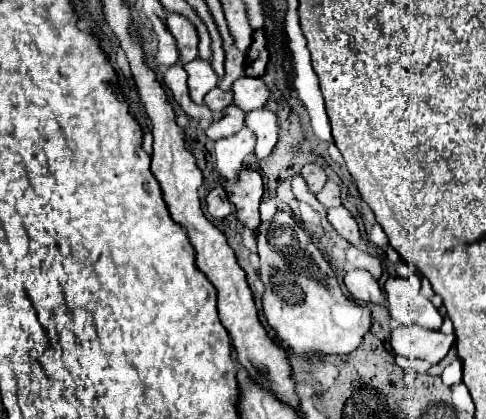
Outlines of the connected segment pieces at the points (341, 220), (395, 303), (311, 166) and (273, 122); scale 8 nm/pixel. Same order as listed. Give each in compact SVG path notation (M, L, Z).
M340 205L340 207L330 207L328 209L328 221L332 223L332 227L352 245L360 243L360 231L358 231L358 223L354 221L354 217L350 215L350 211Z
M390 277L384 283L386 301L392 319L400 321L402 325L414 323L426 329L438 331L442 325L442 315L438 309L420 293L420 277Z
M306 163L300 173L306 179L306 183L308 183L312 193L322 191L322 187L326 183L326 171L324 171L324 167L320 163Z
M266 107L254 109L246 113L246 125L256 133L256 139L258 139L256 149L254 149L256 157L258 159L268 157L280 137L280 125L278 125L276 113Z

